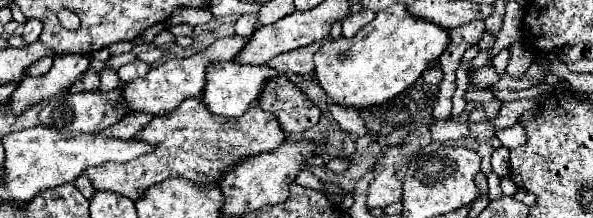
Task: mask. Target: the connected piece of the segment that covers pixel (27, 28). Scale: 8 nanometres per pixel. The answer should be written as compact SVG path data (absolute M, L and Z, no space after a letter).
M28 20L28 22L24 24L24 40L26 40L28 44L36 42L38 36L40 36L40 32L42 32L42 22L40 22L40 20Z

